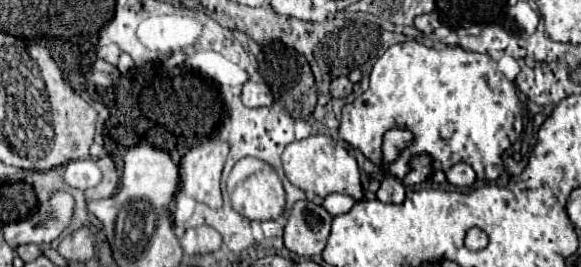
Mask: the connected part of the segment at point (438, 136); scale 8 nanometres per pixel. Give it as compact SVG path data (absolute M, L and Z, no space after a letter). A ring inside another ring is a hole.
M416 40L390 46L372 66L370 88L354 102L342 108L340 138L346 140L350 146L358 148L368 160L376 164L376 160L382 154L382 134L392 126L406 126L414 132L414 146L406 148L398 156L398 160L388 166L388 170L398 180L402 180L408 174L410 158L422 154L430 156L438 170L446 172L452 164L466 162L474 168L478 180L496 180L502 172L504 150L508 150L522 132L522 104L516 90L516 79L514 82L506 80L506 76L496 68L498 61L494 61L490 56L470 52L460 46L436 50Z

